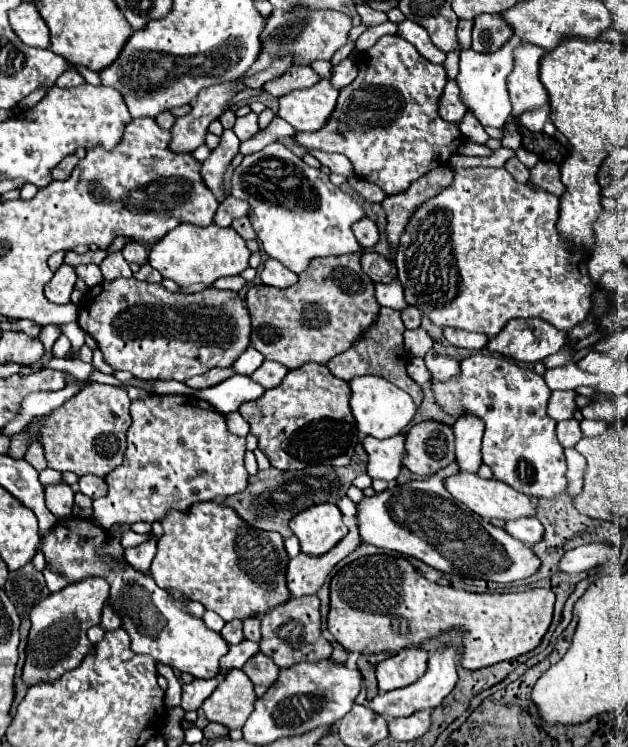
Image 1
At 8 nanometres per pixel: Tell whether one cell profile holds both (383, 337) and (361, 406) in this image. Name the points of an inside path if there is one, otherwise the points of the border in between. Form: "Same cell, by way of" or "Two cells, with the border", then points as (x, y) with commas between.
Two cells, with the border (347, 382), (360, 375), (383, 377), (408, 393), (417, 406)

